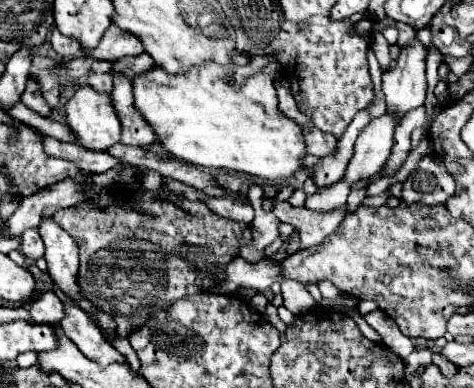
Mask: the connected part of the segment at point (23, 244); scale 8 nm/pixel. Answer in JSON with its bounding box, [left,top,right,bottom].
[20,229,44,261]

